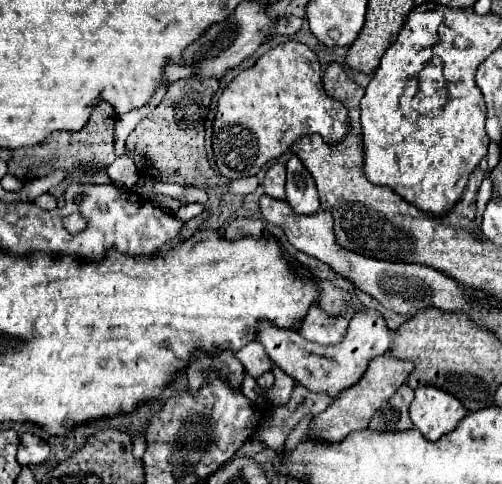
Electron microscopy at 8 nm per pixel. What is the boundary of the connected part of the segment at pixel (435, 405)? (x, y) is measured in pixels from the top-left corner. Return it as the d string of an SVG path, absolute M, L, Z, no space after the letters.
M430 385L418 387L410 405L410 419L414 427L430 441L450 433L464 415L466 409L456 397Z

